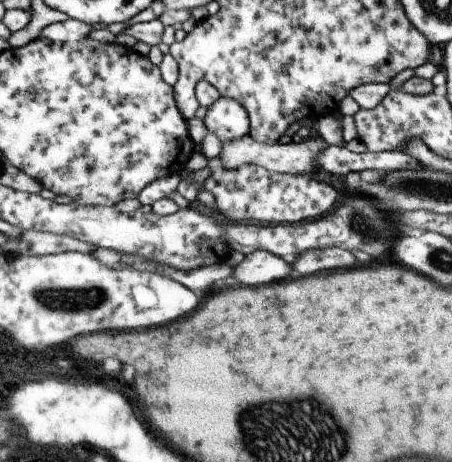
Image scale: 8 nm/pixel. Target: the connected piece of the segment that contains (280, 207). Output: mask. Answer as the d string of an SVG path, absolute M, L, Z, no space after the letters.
M219 157L214 158L206 158L207 159L207 168L211 170L211 174L203 183L203 189L205 191L209 191L213 194L215 201L217 203L217 213L221 213L225 217L227 222L236 223L237 221L255 221L255 223L299 223L299 222L310 222L311 219L317 219L317 217L321 217L321 215L325 215L327 211L330 211L331 207L333 207L333 203L335 203L335 199L337 199L337 191L327 183L323 183L321 181L316 181L311 178L310 175L287 175L284 173L273 172L265 169L263 167L257 167L257 165L241 165L241 167L237 167L237 169L225 169L223 163L221 163L221 159Z

